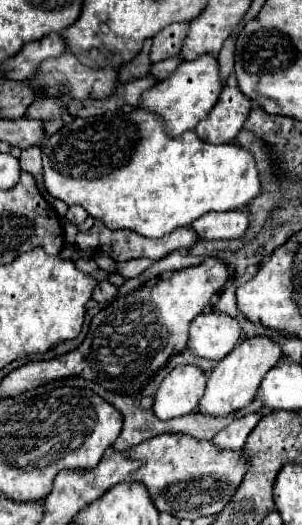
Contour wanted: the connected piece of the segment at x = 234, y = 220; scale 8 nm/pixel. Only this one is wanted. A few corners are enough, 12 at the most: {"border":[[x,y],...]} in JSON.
{"border":[[208,213],[190,225],[200,239],[238,239],[248,213]]}

